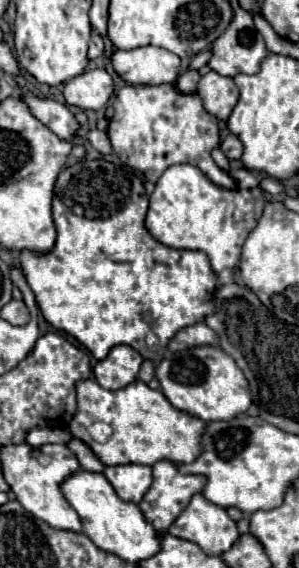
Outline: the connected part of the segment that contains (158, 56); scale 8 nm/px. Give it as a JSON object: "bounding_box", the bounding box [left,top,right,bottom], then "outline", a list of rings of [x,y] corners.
{"bounding_box":[112,45,180,85],"outline":[[[154,45],[112,55],[114,71],[132,85],[174,83],[180,73],[180,57]]]}

